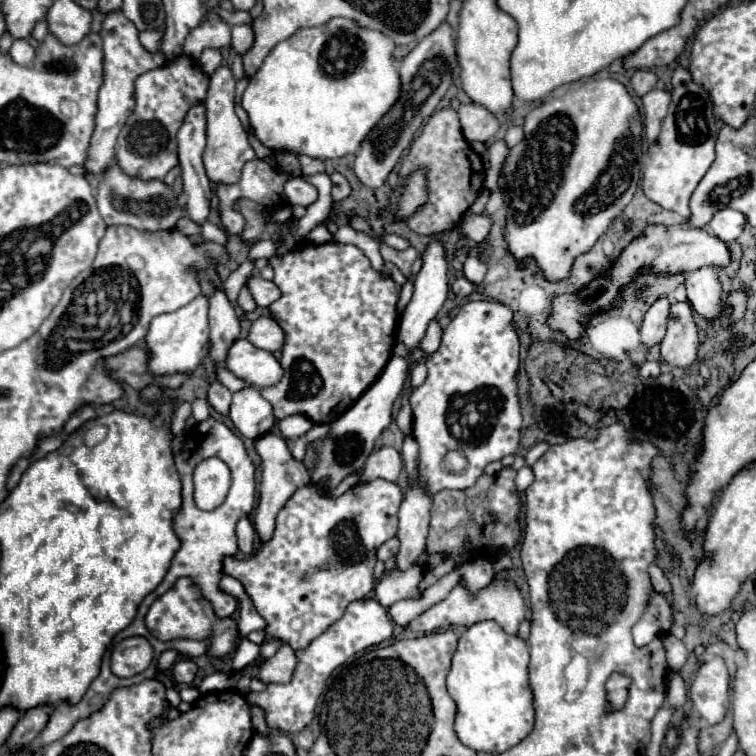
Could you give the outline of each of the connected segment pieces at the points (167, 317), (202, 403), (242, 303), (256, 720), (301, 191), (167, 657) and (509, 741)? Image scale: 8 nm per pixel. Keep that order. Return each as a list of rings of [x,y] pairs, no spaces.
[[[200,294],[176,312],[156,316],[146,334],[146,346],[154,352],[150,372],[194,372],[202,362],[202,348],[208,342],[208,296]]]
[[[196,400],[194,402],[194,418],[196,422],[204,422],[210,416],[210,406],[206,400]]]
[[[242,286],[240,296],[238,296],[238,306],[240,306],[242,310],[246,310],[246,312],[250,312],[250,310],[256,308],[256,302],[254,302],[254,298],[252,298],[252,294],[250,294],[250,290],[248,290],[248,286]]]
[[[252,706],[252,724],[254,724],[254,730],[256,730],[258,734],[262,734],[262,736],[268,734],[268,726],[266,726],[266,722],[264,722],[264,714],[262,714],[262,710],[256,708],[256,706]]]
[[[290,178],[290,180],[286,182],[284,190],[286,190],[286,196],[288,196],[290,204],[310,206],[310,204],[316,202],[316,198],[318,198],[318,190],[316,190],[312,184],[304,182],[302,178]]]
[[[166,650],[166,652],[158,658],[158,668],[160,668],[160,670],[170,668],[170,666],[178,660],[178,656],[180,656],[180,652],[178,652],[178,650]]]
[[[478,622],[460,636],[448,674],[448,694],[458,706],[454,730],[464,746],[500,754],[530,734],[534,696],[528,680],[528,660],[528,644],[520,636],[508,636],[494,622]]]

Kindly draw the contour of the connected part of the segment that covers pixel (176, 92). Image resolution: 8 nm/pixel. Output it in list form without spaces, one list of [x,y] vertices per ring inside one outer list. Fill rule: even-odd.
[[[180,54],[170,60],[166,66],[144,72],[136,80],[136,108],[132,110],[128,122],[124,124],[118,144],[116,144],[116,162],[130,176],[164,178],[178,164],[178,144],[176,134],[184,124],[184,116],[190,108],[200,104],[206,98],[210,78],[200,68],[198,60],[192,56]]]

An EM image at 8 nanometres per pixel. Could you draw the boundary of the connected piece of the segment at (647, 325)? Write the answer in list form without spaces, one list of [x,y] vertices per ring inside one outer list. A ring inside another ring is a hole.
[[[662,296],[644,314],[640,336],[646,348],[662,342],[662,336],[666,332],[666,322],[668,322],[668,310],[670,310],[670,302],[666,296]]]

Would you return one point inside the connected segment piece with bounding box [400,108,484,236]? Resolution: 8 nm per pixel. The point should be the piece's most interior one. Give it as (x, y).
(440, 148)

